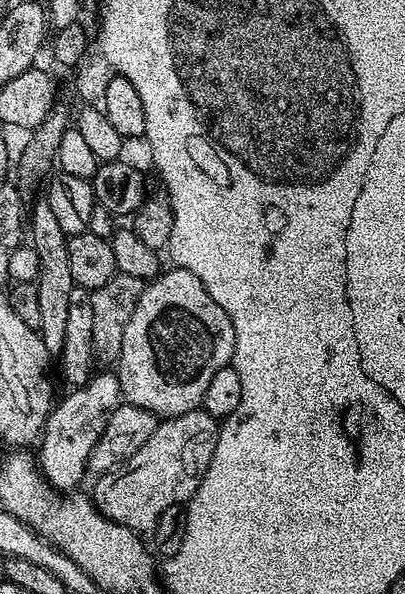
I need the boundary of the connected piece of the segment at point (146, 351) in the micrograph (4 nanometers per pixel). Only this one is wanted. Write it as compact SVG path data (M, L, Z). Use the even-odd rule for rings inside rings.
M177 266L171 267L171 269L171 272L163 271L155 276L153 280L143 287L140 294L140 302L136 302L136 310L132 310L132 318L128 318L128 326L124 326L124 346L120 350L120 358L116 365L121 399L132 406L140 406L159 418L169 418L195 411L201 405L204 398L204 390L208 390L208 382L212 382L212 377L216 374L216 370L227 367L234 358L234 331L228 314L224 310L220 310L220 306L216 306L216 301L212 299L212 294L208 294L208 290L204 290L204 282L200 282L200 278L196 278L196 274Z

